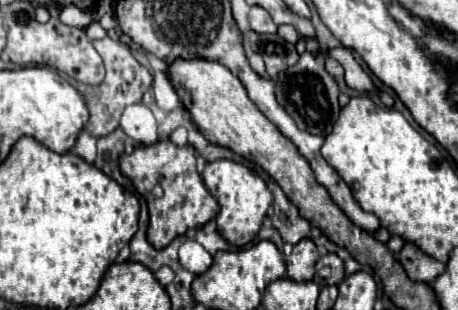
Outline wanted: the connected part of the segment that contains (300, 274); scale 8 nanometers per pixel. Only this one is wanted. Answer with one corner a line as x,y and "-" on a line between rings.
303,239
293,245
291,255
287,257
287,277
293,281
309,281
315,275
317,263
317,247
311,239

